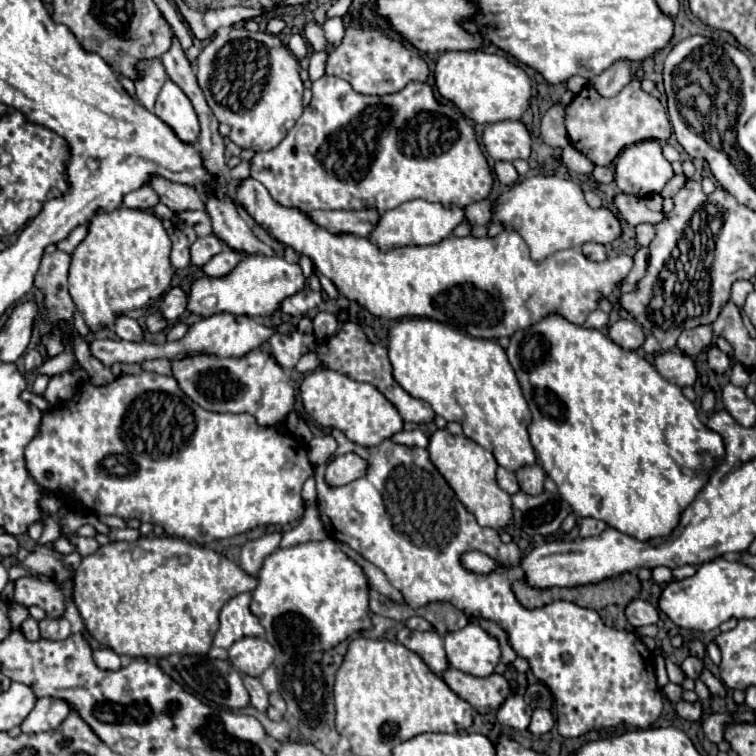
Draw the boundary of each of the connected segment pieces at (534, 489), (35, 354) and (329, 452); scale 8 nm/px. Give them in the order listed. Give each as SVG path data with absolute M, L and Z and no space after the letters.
M538 464L520 468L520 470L516 472L516 476L518 476L518 480L520 480L520 490L522 490L522 492L528 492L530 496L536 496L536 494L542 492L542 484L544 484L546 474L544 474L544 470L542 470Z
M30 350L30 352L26 352L24 362L26 362L26 372L34 372L38 366L42 366L44 356L38 350Z
M320 436L312 438L308 442L308 460L316 468L318 464L326 464L336 450L336 440L332 436Z

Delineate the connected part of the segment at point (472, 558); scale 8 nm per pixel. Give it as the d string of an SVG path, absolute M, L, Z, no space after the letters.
M468 552L468 554L464 554L464 556L462 556L462 564L464 564L468 570L480 572L480 574L488 574L488 572L492 572L492 570L498 566L490 556L486 556L486 554L482 554L482 552Z

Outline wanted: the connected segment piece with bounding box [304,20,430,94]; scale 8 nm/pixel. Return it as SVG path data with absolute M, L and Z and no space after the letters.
M356 20L354 26L350 26L346 30L342 44L336 48L328 46L328 42L322 34L322 26L316 22L310 22L306 26L304 36L314 50L328 50L326 74L344 78L360 94L394 94L394 92L402 90L408 82L426 82L426 78L430 74L426 62L416 54L416 50L408 48L400 40L388 38L386 34L382 34L376 28L364 28L360 24L360 20Z

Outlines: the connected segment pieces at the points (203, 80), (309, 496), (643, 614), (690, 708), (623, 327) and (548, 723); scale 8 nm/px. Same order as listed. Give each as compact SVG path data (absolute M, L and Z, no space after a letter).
M242 26L220 28L210 38L210 44L206 44L204 50L200 52L196 76L208 106L214 110L218 122L230 126L228 138L240 148L250 148L254 152L276 148L288 134L288 130L296 124L304 108L302 106L304 86L298 76L298 60L276 36L268 32L248 32Z
M314 476L308 478L308 480L304 482L304 488L302 488L302 500L304 500L306 506L308 506L308 504L316 504L316 482L314 482Z
M634 598L628 606L626 606L626 620L630 626L646 626L646 624L656 624L658 622L658 610L640 598Z
M680 700L674 710L678 712L678 716L682 716L684 720L690 720L690 722L696 722L702 718L702 706L700 702L686 702L686 700Z
M618 320L610 324L608 338L626 350L636 350L644 344L644 332L634 320Z
M538 708L538 710L534 710L534 714L532 714L532 720L530 720L528 730L530 730L532 734L540 736L540 734L546 734L552 726L554 726L552 712L550 712L550 710L542 710L542 708Z

